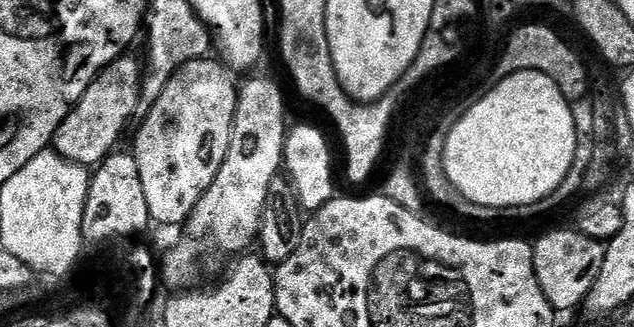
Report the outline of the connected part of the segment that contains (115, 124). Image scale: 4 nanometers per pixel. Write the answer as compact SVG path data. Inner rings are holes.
M128 57L114 59L104 67L89 88L83 93L78 103L67 113L59 125L51 144L52 150L58 151L67 162L78 168L96 168L107 156L114 154L117 142L125 131L125 126L133 123L135 105L139 101L141 73L143 67Z

